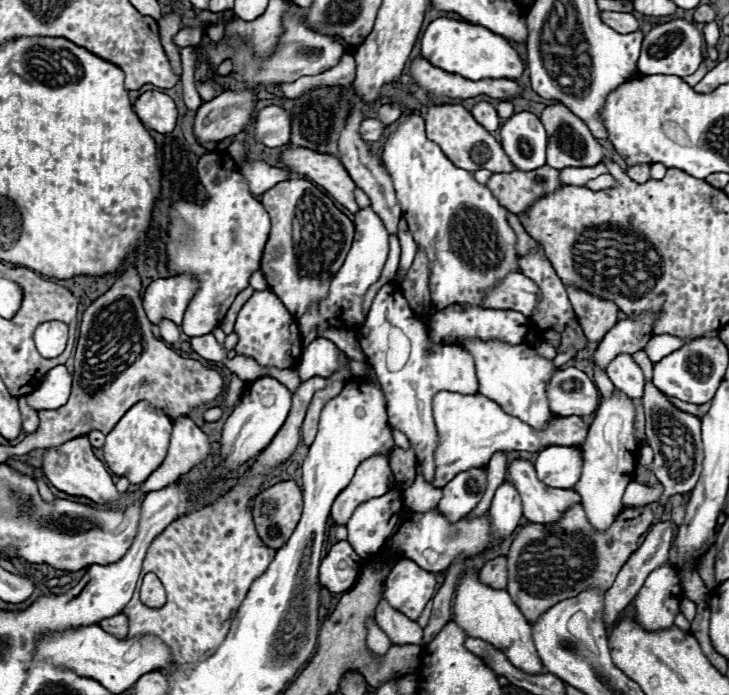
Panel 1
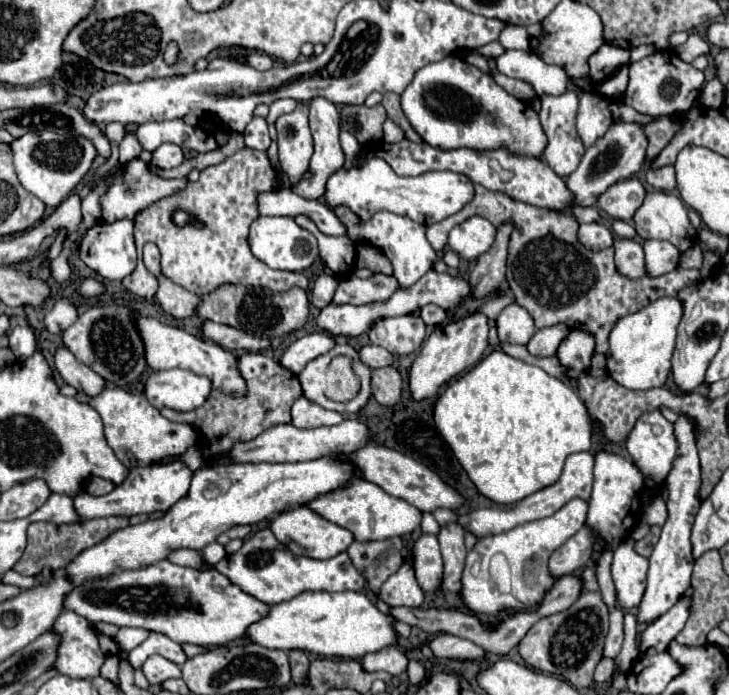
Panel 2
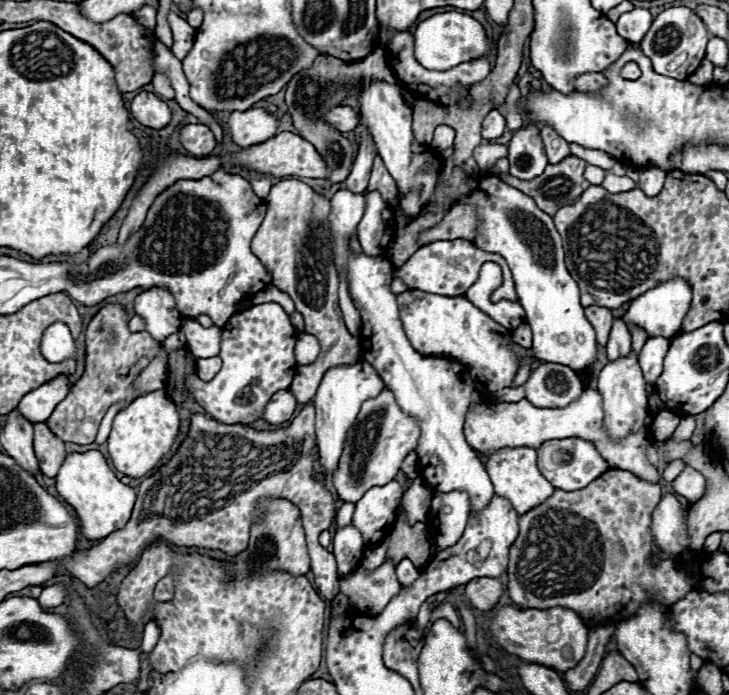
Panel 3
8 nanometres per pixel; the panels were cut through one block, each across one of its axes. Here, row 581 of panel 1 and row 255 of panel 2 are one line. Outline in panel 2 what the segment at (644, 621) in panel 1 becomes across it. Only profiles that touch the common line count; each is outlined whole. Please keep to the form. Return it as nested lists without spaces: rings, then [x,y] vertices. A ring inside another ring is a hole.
[[[646,240],[644,252],[646,252],[648,276],[660,276],[672,272],[680,260],[680,252],[676,250],[676,246],[664,240]]]

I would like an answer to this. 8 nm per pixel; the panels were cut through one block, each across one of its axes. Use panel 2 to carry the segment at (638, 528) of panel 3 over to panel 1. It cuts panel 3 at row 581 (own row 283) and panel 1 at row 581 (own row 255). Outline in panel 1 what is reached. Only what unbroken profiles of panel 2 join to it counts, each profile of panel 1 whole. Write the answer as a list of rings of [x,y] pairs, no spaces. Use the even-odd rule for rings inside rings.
[[[582,504],[572,506],[558,522],[522,526],[510,546],[508,558],[508,594],[522,610],[524,618],[534,624],[548,608],[560,600],[580,594],[588,586],[608,590],[620,568],[638,548],[640,536],[652,526],[652,510],[634,506],[620,512],[606,532],[594,532],[588,524]]]

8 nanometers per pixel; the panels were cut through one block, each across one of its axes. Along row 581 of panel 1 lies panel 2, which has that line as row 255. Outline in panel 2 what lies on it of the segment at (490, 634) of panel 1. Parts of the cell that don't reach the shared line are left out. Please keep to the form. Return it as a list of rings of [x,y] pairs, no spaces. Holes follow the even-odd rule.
[[[472,216],[450,230],[448,244],[460,258],[476,260],[492,246],[494,236],[496,236],[496,226],[490,220],[482,216]]]

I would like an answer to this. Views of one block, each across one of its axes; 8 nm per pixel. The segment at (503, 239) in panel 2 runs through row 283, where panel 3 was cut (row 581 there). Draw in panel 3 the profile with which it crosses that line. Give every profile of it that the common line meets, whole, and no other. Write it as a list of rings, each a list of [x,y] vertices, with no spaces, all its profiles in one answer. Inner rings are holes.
[[[476,578],[466,584],[464,600],[478,610],[492,610],[504,592],[500,578]]]

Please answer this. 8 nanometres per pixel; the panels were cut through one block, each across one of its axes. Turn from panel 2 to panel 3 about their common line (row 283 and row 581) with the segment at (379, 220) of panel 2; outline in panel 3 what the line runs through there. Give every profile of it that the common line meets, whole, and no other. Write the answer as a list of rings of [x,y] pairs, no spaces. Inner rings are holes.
[[[402,560],[402,562],[396,566],[396,576],[398,576],[398,582],[400,582],[404,588],[408,588],[408,586],[412,586],[412,584],[418,580],[420,570],[418,570],[410,560]]]

